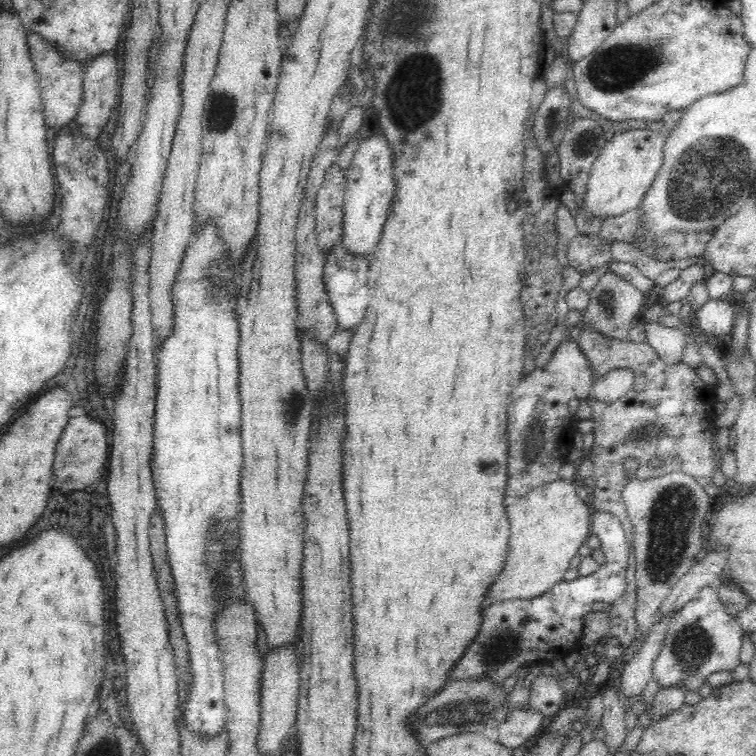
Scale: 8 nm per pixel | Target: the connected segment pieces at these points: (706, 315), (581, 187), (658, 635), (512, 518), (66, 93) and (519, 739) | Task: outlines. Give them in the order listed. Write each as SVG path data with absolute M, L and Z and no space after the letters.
M707 298L704 306L696 310L698 326L707 332L709 337L732 334L736 310L737 304L734 301Z
M574 118L559 146L560 176L579 198L586 194L592 164L607 144L602 127L589 118Z
M673 614L660 618L644 638L642 646L634 654L630 662L624 664L620 675L618 692L631 697L640 694L649 682L653 682L653 660L662 648L663 638L668 632L668 624L672 622Z
M556 480L534 488L527 495L518 498L516 504L506 506L506 515L510 523L508 538L508 558L504 562L502 572L496 576L488 590L488 605L508 599L532 599L548 592L557 582L560 582L564 573L570 568L570 560L578 554L578 549L591 534L593 509L582 501L576 494L576 480Z
M28 32L25 39L29 57L41 84L45 124L58 129L64 125L72 125L72 120L77 115L83 99L85 64L79 60L64 58L52 43L35 32Z
M515 709L509 712L498 724L498 741L514 749L530 741L540 730L543 716L531 710Z

